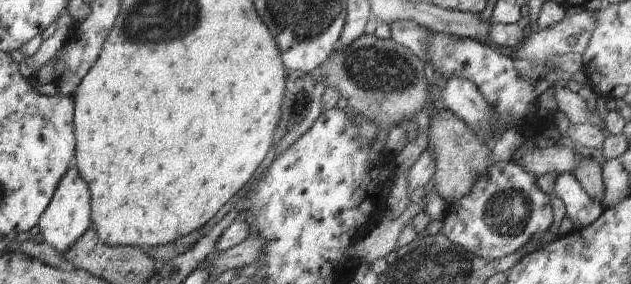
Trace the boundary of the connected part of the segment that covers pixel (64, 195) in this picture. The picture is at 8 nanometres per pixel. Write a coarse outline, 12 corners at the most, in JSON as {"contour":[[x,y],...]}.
{"contour":[[78,169],[62,175],[40,217],[44,242],[62,256],[91,224]]}

